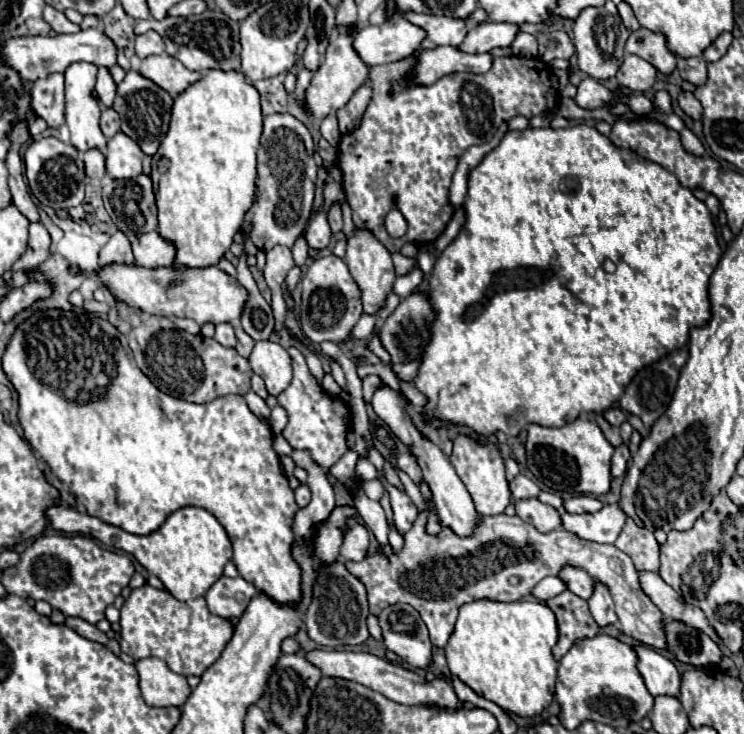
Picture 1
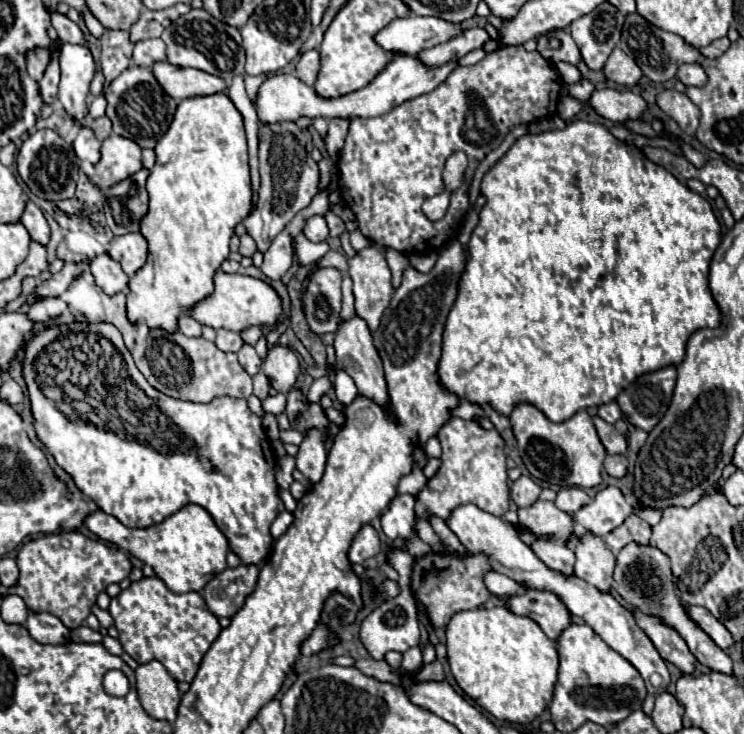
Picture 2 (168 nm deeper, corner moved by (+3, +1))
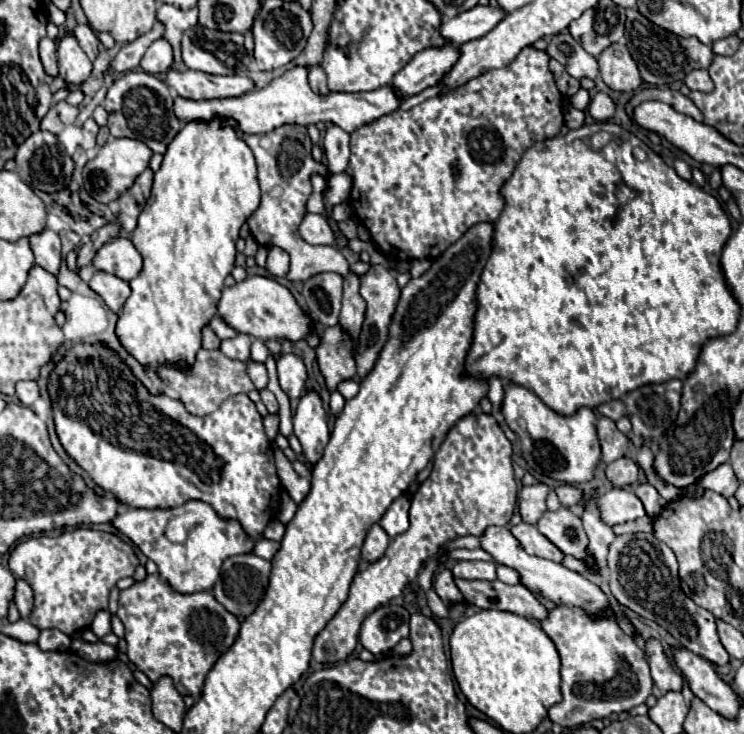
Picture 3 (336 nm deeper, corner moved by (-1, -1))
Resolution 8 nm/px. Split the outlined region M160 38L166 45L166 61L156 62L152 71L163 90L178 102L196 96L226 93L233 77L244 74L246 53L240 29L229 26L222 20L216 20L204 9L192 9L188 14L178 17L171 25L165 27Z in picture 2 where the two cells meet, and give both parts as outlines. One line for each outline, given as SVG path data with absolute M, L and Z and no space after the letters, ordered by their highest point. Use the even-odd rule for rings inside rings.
M192 9L188 14L180 16L171 25L165 27L161 40L166 45L166 62L183 68L197 68L227 83L233 77L244 74L246 53L242 45L240 29L222 20L216 20L204 9Z
M162 61L156 62L152 71L163 90L178 102L228 92L227 81L197 68L183 68Z

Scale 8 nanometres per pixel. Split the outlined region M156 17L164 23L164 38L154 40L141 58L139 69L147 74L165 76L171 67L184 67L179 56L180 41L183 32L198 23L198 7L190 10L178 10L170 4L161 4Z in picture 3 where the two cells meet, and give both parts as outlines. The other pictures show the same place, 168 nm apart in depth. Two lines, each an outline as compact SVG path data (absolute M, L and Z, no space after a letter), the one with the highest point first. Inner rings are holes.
M161 4L156 17L165 26L165 40L171 43L174 51L174 67L184 67L182 57L179 56L180 41L183 32L198 23L198 7L190 10L178 10L170 4Z
M164 37L154 40L147 48L141 58L139 69L147 74L163 77L171 67L174 67L174 51L171 43Z

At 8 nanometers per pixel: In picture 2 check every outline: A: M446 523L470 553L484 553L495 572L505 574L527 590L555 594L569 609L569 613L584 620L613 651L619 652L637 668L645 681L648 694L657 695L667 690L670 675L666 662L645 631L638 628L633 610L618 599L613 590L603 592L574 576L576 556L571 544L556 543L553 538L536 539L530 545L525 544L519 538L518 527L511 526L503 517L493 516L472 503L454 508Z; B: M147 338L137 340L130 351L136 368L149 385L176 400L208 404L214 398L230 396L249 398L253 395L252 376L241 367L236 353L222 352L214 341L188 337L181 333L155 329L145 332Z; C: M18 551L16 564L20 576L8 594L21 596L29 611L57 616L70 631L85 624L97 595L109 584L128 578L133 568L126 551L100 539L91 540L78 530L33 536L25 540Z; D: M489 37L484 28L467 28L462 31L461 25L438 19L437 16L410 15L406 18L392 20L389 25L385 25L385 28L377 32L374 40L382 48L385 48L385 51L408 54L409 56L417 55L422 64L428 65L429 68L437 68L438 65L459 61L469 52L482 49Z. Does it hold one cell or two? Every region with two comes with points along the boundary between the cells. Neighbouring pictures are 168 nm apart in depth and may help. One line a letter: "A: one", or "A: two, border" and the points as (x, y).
A: two, border (530, 545), (530, 549), (546, 565), (563, 574), (573, 575)
B: one
C: one
D: two, border (461, 32), (446, 41), (425, 47), (415, 54)

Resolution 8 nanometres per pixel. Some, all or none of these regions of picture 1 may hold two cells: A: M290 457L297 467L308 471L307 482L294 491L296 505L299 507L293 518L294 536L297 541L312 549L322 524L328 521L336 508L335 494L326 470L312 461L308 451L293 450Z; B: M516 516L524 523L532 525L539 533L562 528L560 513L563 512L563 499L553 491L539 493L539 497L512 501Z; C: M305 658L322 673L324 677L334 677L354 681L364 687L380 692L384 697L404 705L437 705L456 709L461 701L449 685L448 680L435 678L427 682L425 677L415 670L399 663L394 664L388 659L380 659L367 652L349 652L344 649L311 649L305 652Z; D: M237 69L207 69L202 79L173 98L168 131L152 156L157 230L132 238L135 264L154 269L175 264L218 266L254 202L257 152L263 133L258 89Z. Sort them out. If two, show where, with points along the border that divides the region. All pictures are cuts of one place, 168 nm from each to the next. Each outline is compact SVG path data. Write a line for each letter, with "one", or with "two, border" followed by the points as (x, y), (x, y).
A: two, border (306, 483), (310, 492), (310, 500), (306, 505), (298, 508)
B: two, border (536, 498), (541, 502), (550, 504), (559, 513)
C: one
D: two, border (157, 229), (157, 232), (175, 247), (175, 263)

